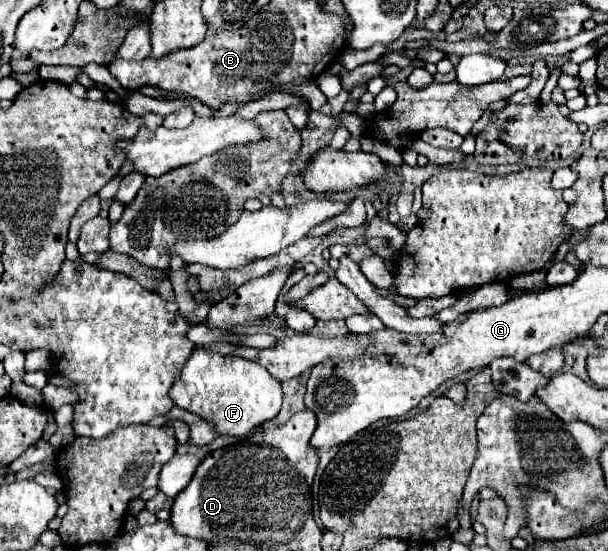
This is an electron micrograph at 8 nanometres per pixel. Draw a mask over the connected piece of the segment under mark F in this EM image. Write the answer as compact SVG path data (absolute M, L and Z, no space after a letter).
M195 348L175 378L169 398L175 406L205 418L219 436L247 436L255 426L273 420L281 408L281 384L259 364Z

